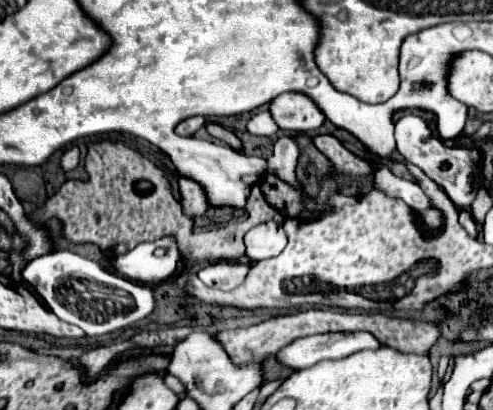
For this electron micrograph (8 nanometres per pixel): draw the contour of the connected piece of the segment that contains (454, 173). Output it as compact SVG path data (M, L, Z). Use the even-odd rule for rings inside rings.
M405 115L401 117L397 123L395 123L395 141L397 141L397 151L407 159L411 161L413 165L417 165L419 169L423 169L423 173L433 179L447 195L449 199L461 207L461 213L459 213L459 221L461 225L471 233L475 235L475 221L471 217L471 203L477 195L477 169L475 169L475 163L471 161L469 157L469 151L465 147L445 147L437 137L431 135L427 123L417 117L417 115Z

